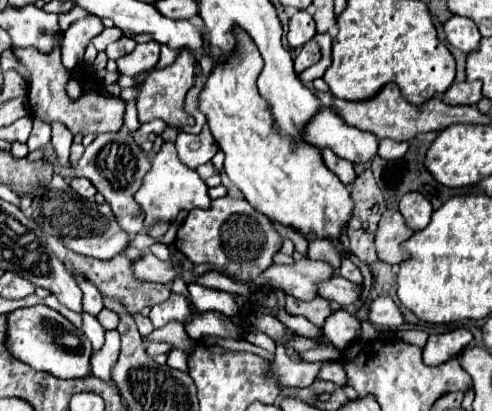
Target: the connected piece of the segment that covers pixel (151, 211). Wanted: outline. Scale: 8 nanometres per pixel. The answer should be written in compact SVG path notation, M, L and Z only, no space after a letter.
M166 141L152 161L152 169L146 173L142 187L136 191L134 199L144 211L144 227L150 229L156 223L172 223L180 211L190 211L194 207L208 209L210 207L210 197L208 197L208 185L200 179L200 175L194 169L188 169L186 165L180 163L176 157L174 143Z

